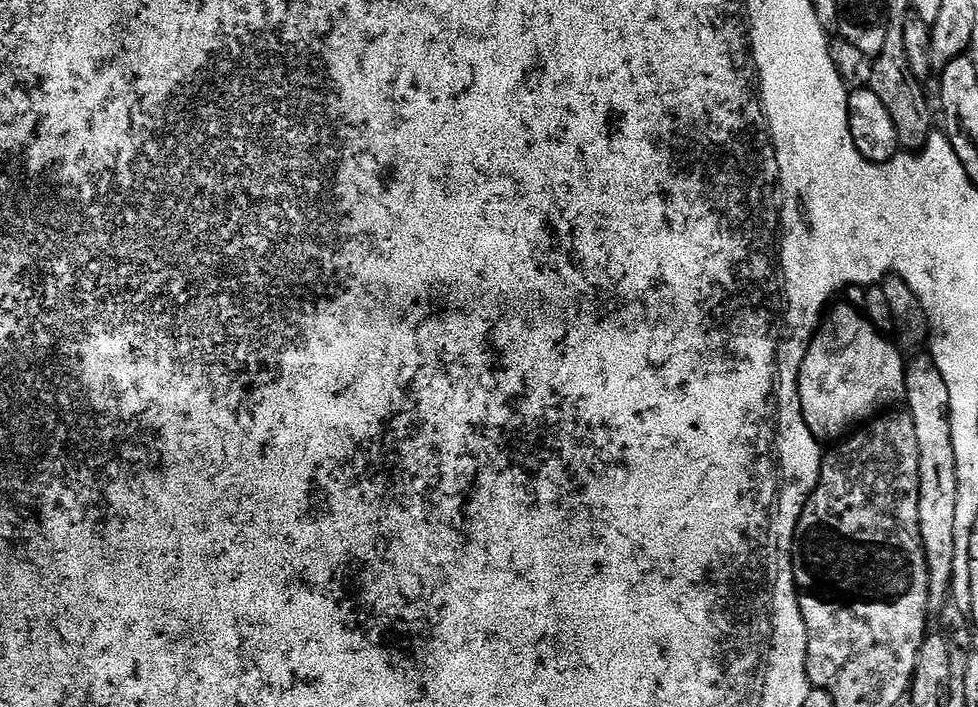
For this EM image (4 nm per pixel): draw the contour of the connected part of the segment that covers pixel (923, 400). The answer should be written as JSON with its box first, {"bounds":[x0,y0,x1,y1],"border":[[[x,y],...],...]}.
{"bounds":[906,374,958,612],"border":[[[932,374],[920,388],[913,387],[906,396],[906,408],[911,412],[918,430],[920,451],[920,501],[918,522],[922,546],[928,567],[928,610],[940,612],[950,600],[954,574],[954,509],[958,507],[958,482],[954,470],[954,446],[950,438],[950,390],[939,375]]]}

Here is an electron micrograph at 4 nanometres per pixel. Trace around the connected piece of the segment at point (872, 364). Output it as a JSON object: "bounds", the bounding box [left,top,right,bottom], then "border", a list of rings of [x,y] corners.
{"bounds":[798,303,910,442],"border":[[[837,303],[820,321],[816,335],[812,337],[812,344],[806,350],[798,382],[802,418],[806,418],[810,434],[814,434],[814,438],[821,442],[839,441],[847,437],[857,426],[871,421],[877,414],[895,409],[899,405],[896,403],[905,399],[910,388],[910,383],[908,384],[907,378],[904,377],[905,357],[901,349],[885,333],[879,332],[859,307],[856,309],[848,304],[839,304]]]}

